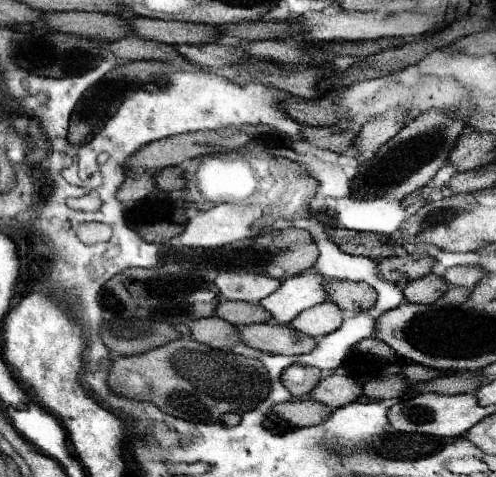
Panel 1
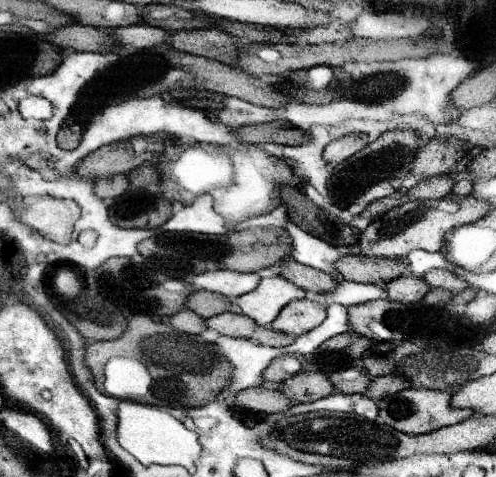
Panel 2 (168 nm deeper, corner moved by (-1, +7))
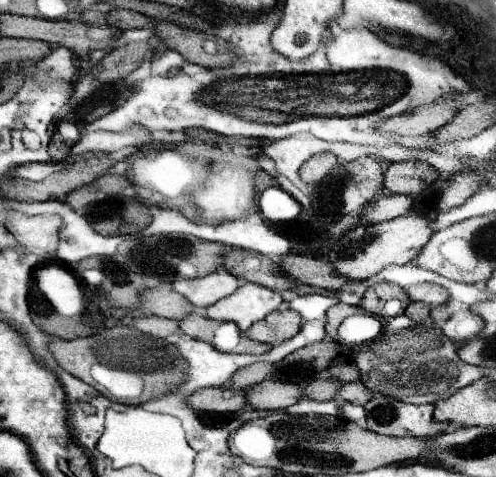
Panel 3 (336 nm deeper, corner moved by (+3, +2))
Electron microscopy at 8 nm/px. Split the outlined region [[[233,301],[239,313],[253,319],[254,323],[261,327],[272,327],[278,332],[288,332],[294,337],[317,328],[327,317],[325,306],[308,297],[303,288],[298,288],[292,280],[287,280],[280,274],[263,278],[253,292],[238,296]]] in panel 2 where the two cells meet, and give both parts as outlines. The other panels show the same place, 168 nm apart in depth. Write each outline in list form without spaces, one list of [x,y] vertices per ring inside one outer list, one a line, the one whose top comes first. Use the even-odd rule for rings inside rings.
[[[275,274],[263,278],[253,292],[238,296],[233,301],[239,313],[253,319],[261,327],[270,327],[282,308],[306,296],[305,290],[298,288],[292,280]]]
[[[306,296],[282,308],[270,327],[297,337],[317,328],[327,317],[325,306]]]

